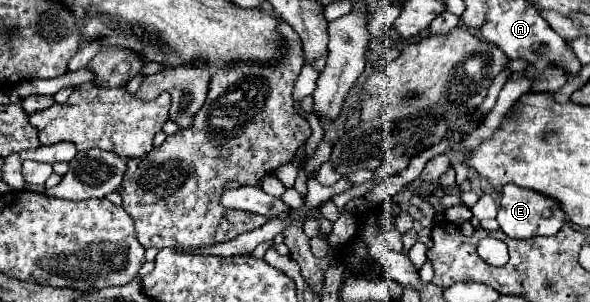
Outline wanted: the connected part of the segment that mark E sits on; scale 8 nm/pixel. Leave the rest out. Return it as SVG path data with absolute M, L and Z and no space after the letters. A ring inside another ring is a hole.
M510 182L502 190L502 200L500 200L500 210L498 210L496 220L502 228L502 232L506 232L510 238L526 240L532 236L554 236L562 228L566 214L562 210L562 206L558 204L558 200L544 196L530 188L518 188L516 184Z

